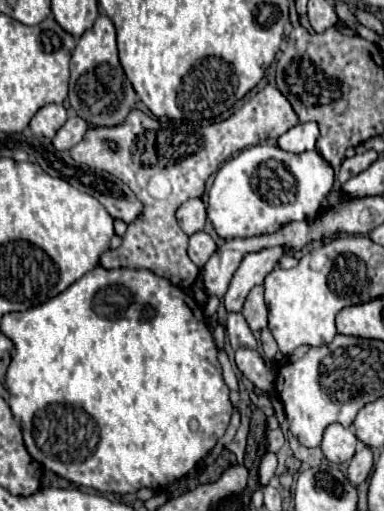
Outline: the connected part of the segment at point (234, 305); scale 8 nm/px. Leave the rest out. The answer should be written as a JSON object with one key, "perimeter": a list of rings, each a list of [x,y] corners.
{"perimeter":[[[273,247],[273,249],[263,249],[259,253],[245,255],[243,263],[235,271],[235,275],[231,279],[231,285],[229,285],[229,289],[223,297],[223,305],[229,313],[241,311],[243,301],[245,301],[247,293],[251,291],[251,287],[263,285],[265,275],[273,271],[273,267],[283,257],[283,253],[285,251],[281,247]]]}

